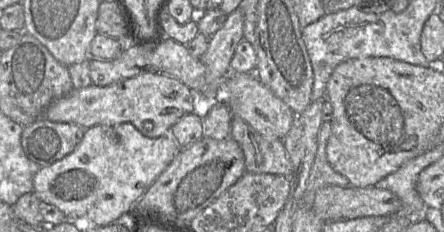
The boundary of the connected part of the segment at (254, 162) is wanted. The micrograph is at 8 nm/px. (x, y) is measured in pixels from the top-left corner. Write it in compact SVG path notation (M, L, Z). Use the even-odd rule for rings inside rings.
M233 116L230 137L242 148L245 170L292 176L292 163L280 139L266 139L245 120Z

